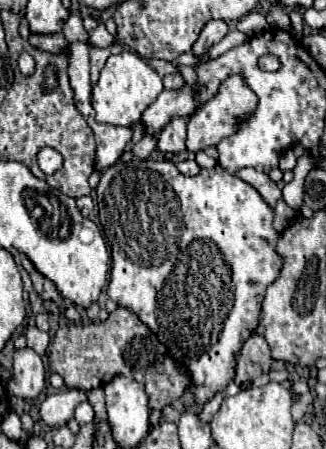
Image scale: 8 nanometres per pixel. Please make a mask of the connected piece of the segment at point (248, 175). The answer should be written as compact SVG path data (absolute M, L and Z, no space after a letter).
M241 168L241 170L237 172L237 176L239 176L241 180L245 180L247 184L251 184L251 186L265 198L265 202L267 202L271 208L275 208L277 200L281 198L281 190L277 188L277 184L275 184L265 172L257 172L255 168Z

